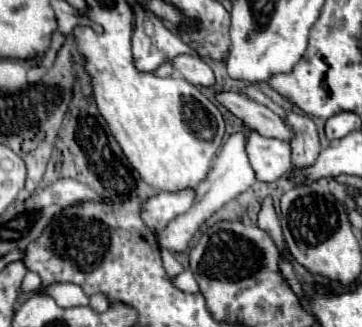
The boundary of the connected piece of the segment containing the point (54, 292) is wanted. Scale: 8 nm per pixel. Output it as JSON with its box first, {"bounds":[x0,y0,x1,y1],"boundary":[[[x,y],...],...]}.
{"bounds":[45,283,89,307],"boundary":[[[55,283],[51,287],[45,289],[47,295],[51,295],[59,305],[63,307],[71,307],[71,305],[87,305],[89,299],[85,297],[85,293],[81,291],[81,287],[73,285],[73,283]]]}

